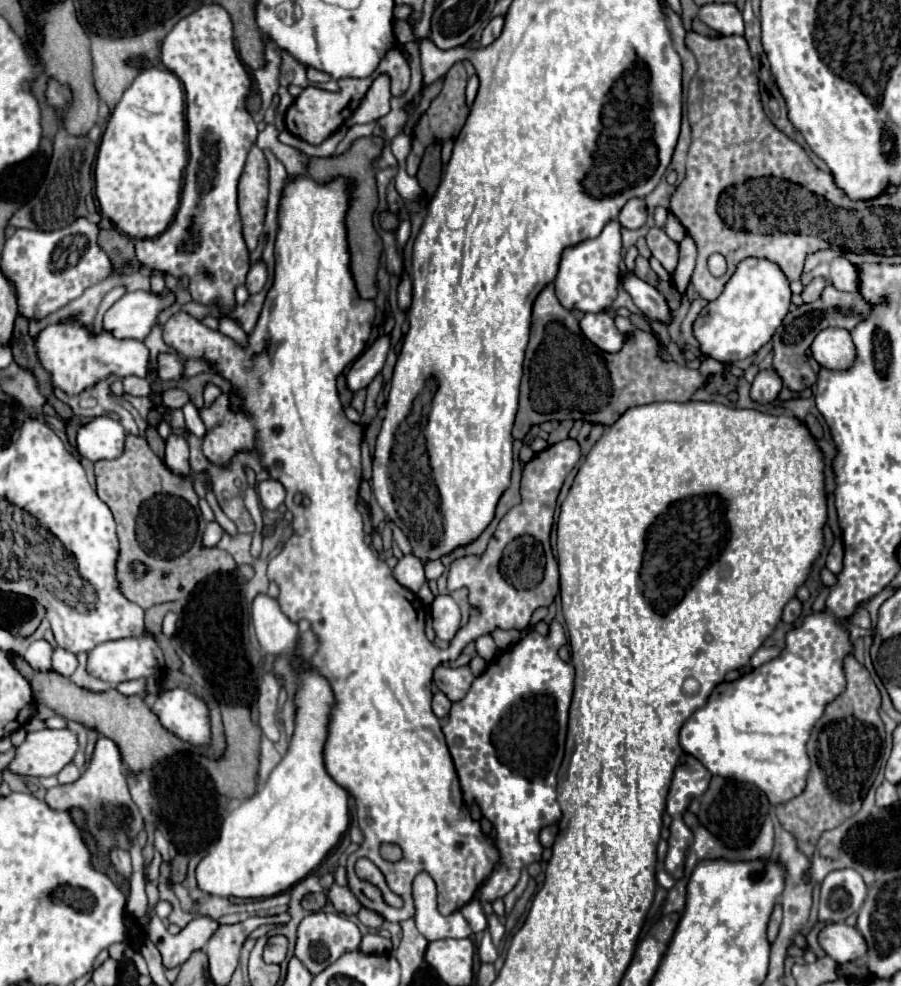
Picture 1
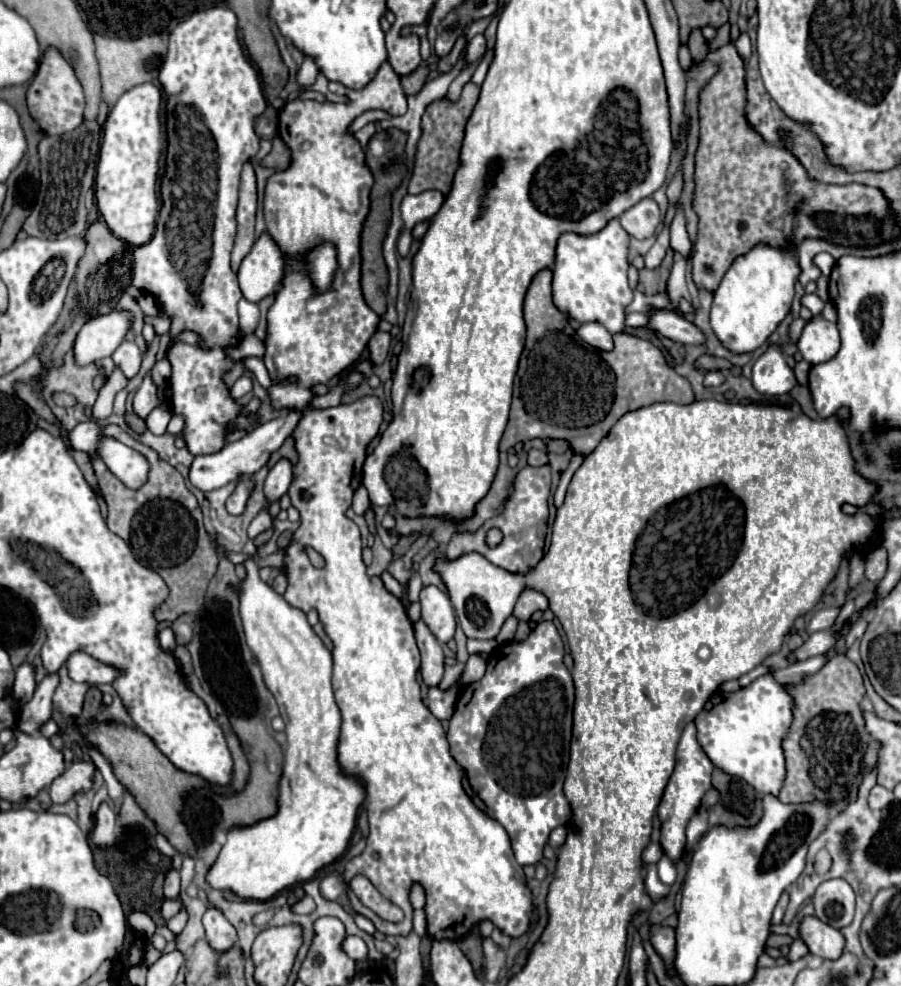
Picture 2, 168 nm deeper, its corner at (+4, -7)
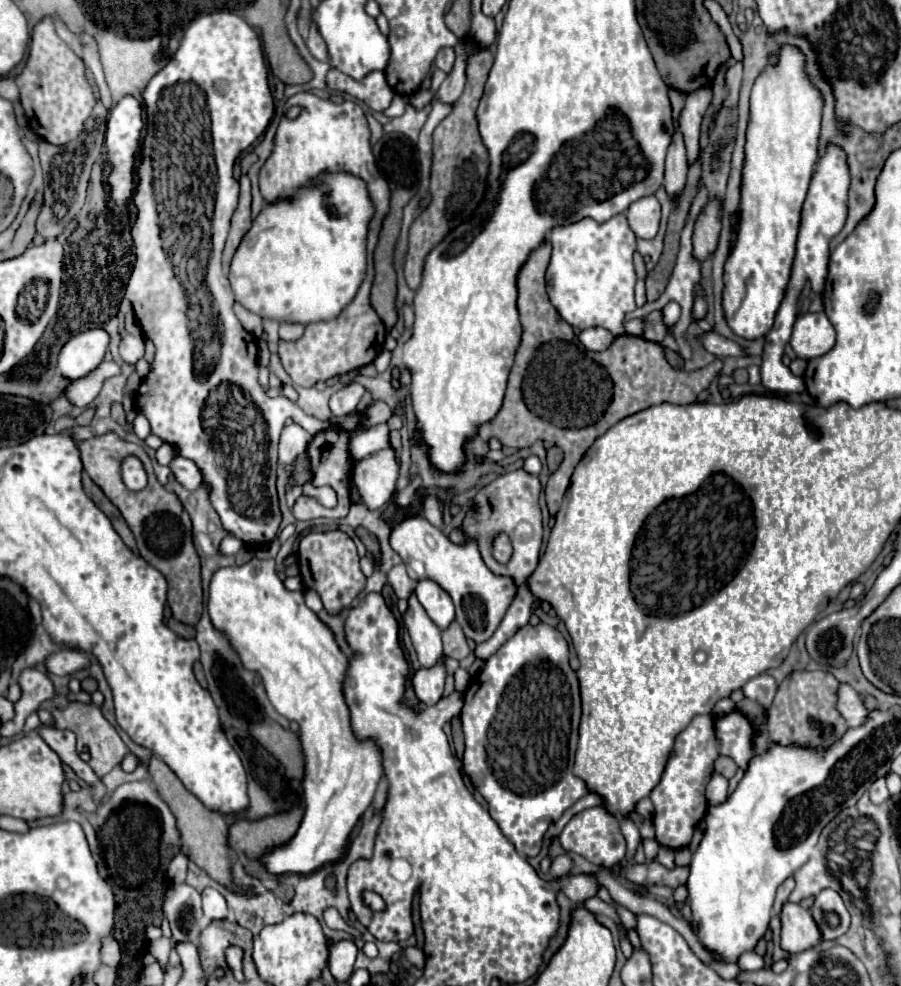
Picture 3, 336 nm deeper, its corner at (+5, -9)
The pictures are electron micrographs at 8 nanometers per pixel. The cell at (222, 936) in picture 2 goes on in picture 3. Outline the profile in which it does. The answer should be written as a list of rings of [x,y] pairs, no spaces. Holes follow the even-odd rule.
[[[206,887],[202,891],[202,909],[204,909],[204,915],[212,917],[212,919],[228,917],[228,907],[226,907],[224,895],[212,887]]]

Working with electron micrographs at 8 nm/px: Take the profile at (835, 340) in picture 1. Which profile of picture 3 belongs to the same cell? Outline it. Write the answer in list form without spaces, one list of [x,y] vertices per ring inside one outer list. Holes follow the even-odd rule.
[[[804,313],[796,319],[790,345],[800,359],[812,359],[828,353],[836,343],[836,331],[828,321],[826,313]]]

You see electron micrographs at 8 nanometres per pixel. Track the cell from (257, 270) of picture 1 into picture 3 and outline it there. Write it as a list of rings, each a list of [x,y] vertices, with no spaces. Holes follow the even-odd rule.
[[[346,171],[320,173],[312,185],[300,187],[290,199],[280,197],[264,205],[232,257],[230,285],[236,301],[248,311],[278,323],[310,325],[336,319],[366,277],[366,237],[372,217],[374,203],[366,181]]]

